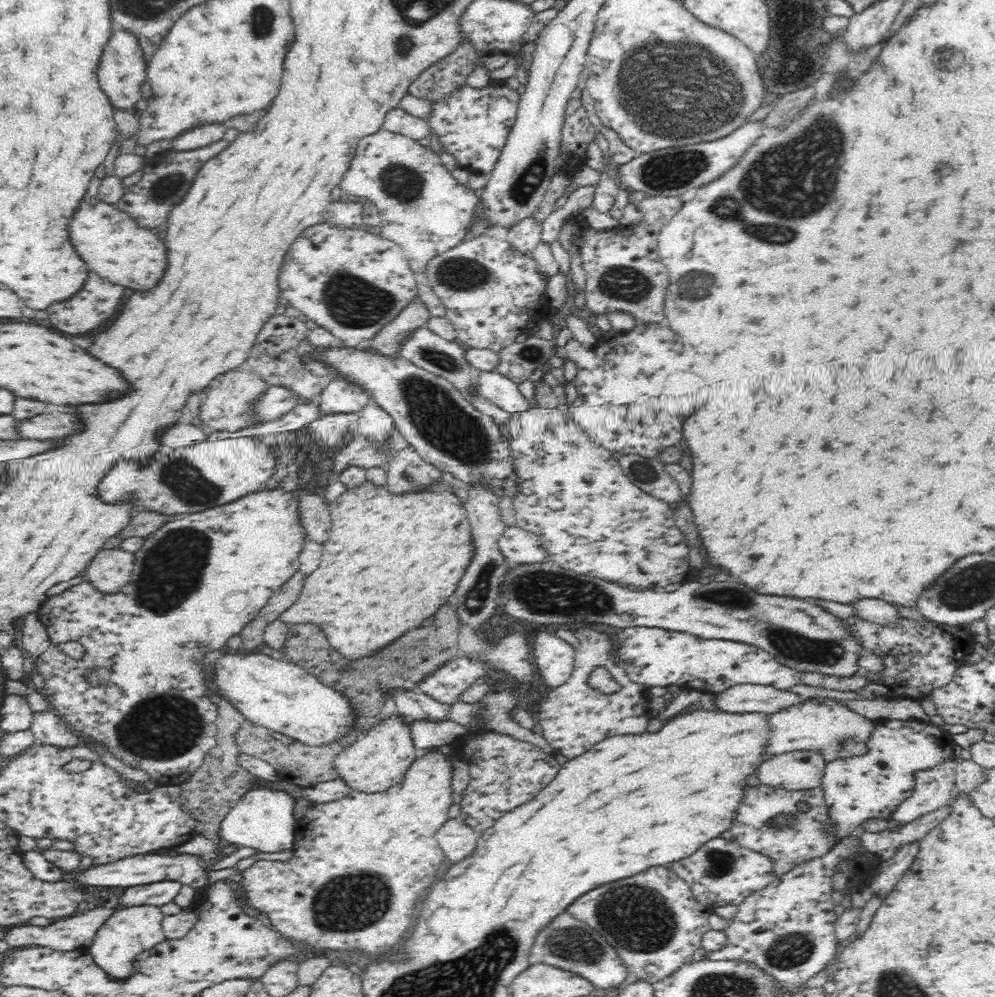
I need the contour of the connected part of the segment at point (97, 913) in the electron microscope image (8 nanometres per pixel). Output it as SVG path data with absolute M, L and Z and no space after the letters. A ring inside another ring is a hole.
M94 907L86 912L74 914L71 917L54 920L48 926L40 927L26 924L15 927L13 925L12 927L6 928L5 936L2 940L5 940L10 947L48 947L58 952L70 952L79 947L88 948L98 932L98 928L110 918L110 914L114 914L114 907Z

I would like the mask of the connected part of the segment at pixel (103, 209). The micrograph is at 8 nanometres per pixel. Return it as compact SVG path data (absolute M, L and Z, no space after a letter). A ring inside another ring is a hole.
M98 197L83 200L70 222L70 242L76 252L82 256L82 260L88 264L92 272L98 272L102 278L106 278L112 284L120 284L132 290L150 290L156 286L156 282L162 280L162 274L168 266L166 262L166 246L160 242L156 234L146 230L144 226L138 226L138 222L128 213L122 212L116 204L102 202Z

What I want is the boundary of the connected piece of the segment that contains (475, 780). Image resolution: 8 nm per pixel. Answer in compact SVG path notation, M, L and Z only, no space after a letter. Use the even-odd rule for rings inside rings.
M483 730L468 732L464 734L464 737L452 742L449 748L452 750L452 756L455 760L466 761L467 765L470 766L469 772L472 780L470 780L470 786L460 793L462 796L462 801L459 803L462 808L460 817L475 831L479 832L489 829L502 814L510 812L512 808L516 808L528 800L532 800L560 770L560 764L552 756L548 756L546 752L542 752L540 748L536 748L528 742L510 738L508 734Z

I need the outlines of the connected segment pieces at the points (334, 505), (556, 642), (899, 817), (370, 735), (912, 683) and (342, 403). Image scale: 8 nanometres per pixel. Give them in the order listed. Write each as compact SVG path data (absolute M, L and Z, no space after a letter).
M367 480L358 488L346 489L338 500L327 504L331 516L330 538L324 544L324 554L322 554L322 562L320 562L318 570L312 572L310 576L306 576L304 590L302 590L302 594L298 598L298 604L294 604L294 606L290 606L288 610L282 612L279 619L289 625L316 624L326 634L327 641L332 644L341 656L348 658L348 660L360 660L360 658L371 656L374 652L382 650L384 646L388 646L390 642L394 642L396 638L400 638L409 630L418 628L426 618L434 615L440 606L453 601L453 592L456 590L466 567L469 566L475 549L472 546L470 532L468 532L470 526L468 526L468 518L466 518L466 512L464 512L465 508L458 504L458 498L450 490L452 490L452 487L442 480L434 482L430 486L430 490L426 490L426 492L408 492L408 494L402 494L402 496L392 494L387 489L386 484L377 486Z
M550 632L538 634L534 644L531 644L531 656L546 688L554 690L570 678L574 666L575 648L555 634Z
M956 759L941 762L936 769L918 772L912 796L904 800L890 818L903 827L916 818L949 805L955 781Z
M398 714L370 724L359 740L346 746L335 759L334 769L351 789L374 794L402 782L415 760L416 752L408 720Z
M859 616L848 619L840 619L846 623L848 633L856 635L864 650L872 652L883 660L884 669L880 673L866 673L864 688L856 690L860 698L890 698L888 696L922 697L932 690L946 686L958 667L962 666L963 657L974 646L974 634L968 628L968 624L956 626L944 625L926 620L924 624L908 618L898 620L896 626L882 626Z
M334 375L318 398L320 414L358 414L364 406L372 402L370 394L359 386L348 382L343 376Z

